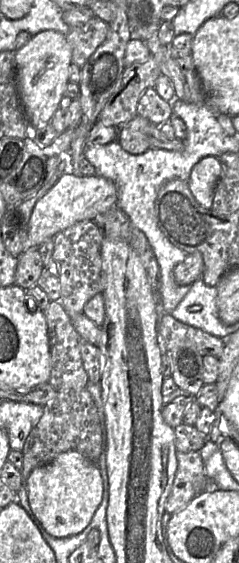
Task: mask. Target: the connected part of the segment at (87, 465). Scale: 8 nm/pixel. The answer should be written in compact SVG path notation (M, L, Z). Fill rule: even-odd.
M77 451L60 453L50 463L35 468L26 480L26 488L32 512L46 532L57 538L81 533L90 524L104 492L97 462Z

